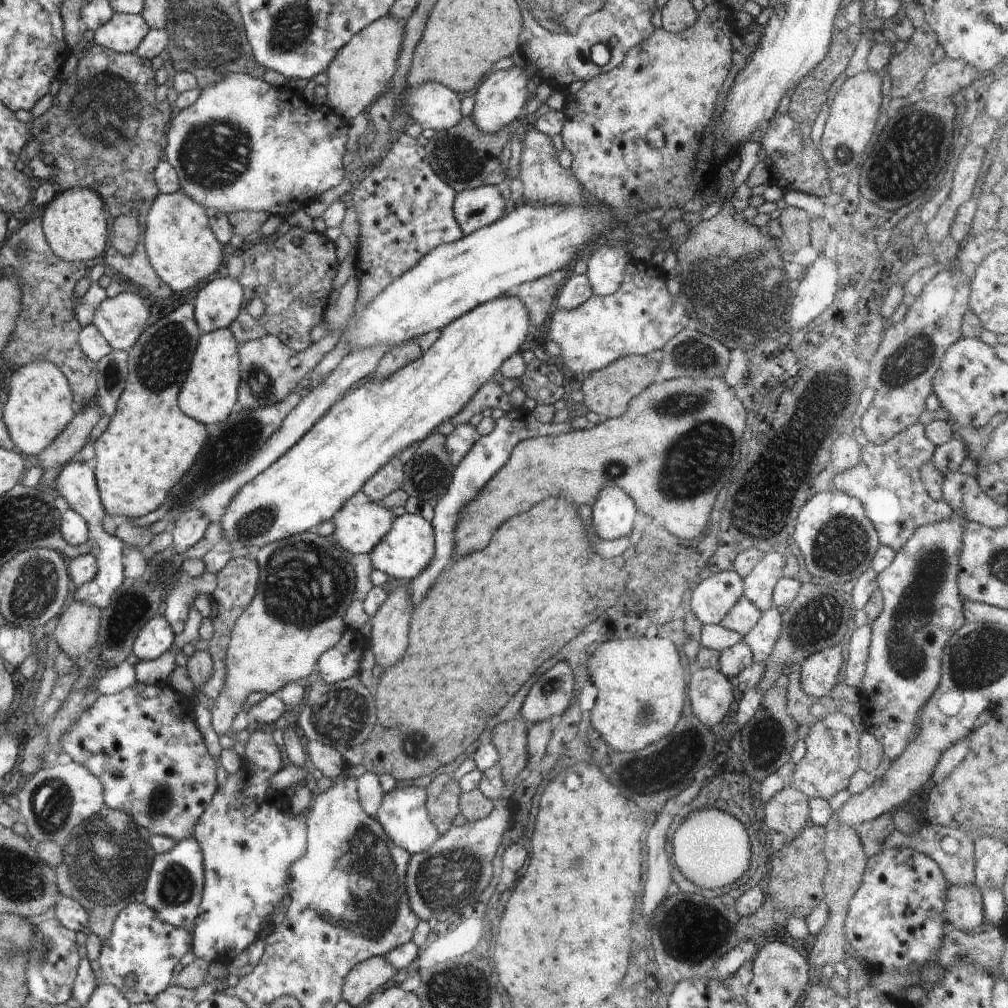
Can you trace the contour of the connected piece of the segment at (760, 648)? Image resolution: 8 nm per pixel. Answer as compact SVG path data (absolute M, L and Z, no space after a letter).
M774 606L761 613L756 626L743 636L743 641L752 651L753 662L764 664L780 636L782 617L781 610Z

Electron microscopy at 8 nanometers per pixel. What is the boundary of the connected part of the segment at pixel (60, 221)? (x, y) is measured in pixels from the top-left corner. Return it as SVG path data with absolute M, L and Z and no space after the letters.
M91 188L66 189L46 206L43 215L43 232L56 256L68 262L86 263L98 258L108 240L108 223L104 202Z

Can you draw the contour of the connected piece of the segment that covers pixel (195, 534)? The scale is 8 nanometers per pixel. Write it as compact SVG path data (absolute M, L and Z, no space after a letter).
M188 509L180 514L172 524L173 543L171 547L176 553L183 553L204 536L210 523L210 519L200 511Z

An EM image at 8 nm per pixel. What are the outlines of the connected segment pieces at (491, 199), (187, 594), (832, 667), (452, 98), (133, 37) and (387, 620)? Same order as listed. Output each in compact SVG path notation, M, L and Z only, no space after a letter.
M495 185L464 189L455 194L453 213L465 235L500 220L511 204L502 198Z
M181 571L176 586L166 594L166 611L164 612L165 619L168 620L168 624L171 624L175 636L184 630L188 609L193 604L194 597L200 593L208 595L213 593L217 587L217 578L217 573L208 571L197 578Z
M836 645L808 656L801 669L801 687L806 694L829 700L830 690L837 684L843 658L840 645Z
M436 81L410 87L405 96L405 109L414 122L424 129L447 131L460 122L461 100L451 88Z
M114 13L106 24L94 31L92 43L114 52L134 53L146 38L149 29L141 14Z
M407 586L388 595L378 612L370 618L372 625L371 650L381 668L396 666L408 648L409 622L413 613Z

